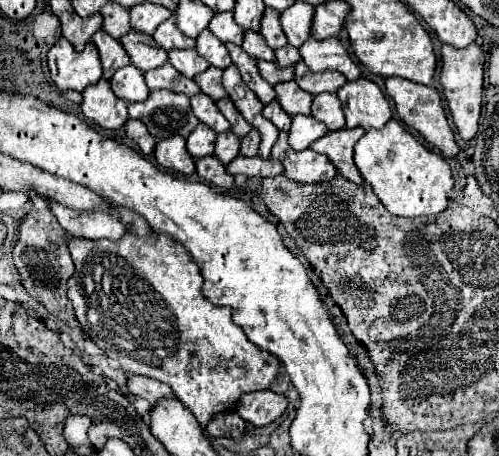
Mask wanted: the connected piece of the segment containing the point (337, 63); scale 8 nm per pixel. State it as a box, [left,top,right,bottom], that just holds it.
[300,37,362,81]

